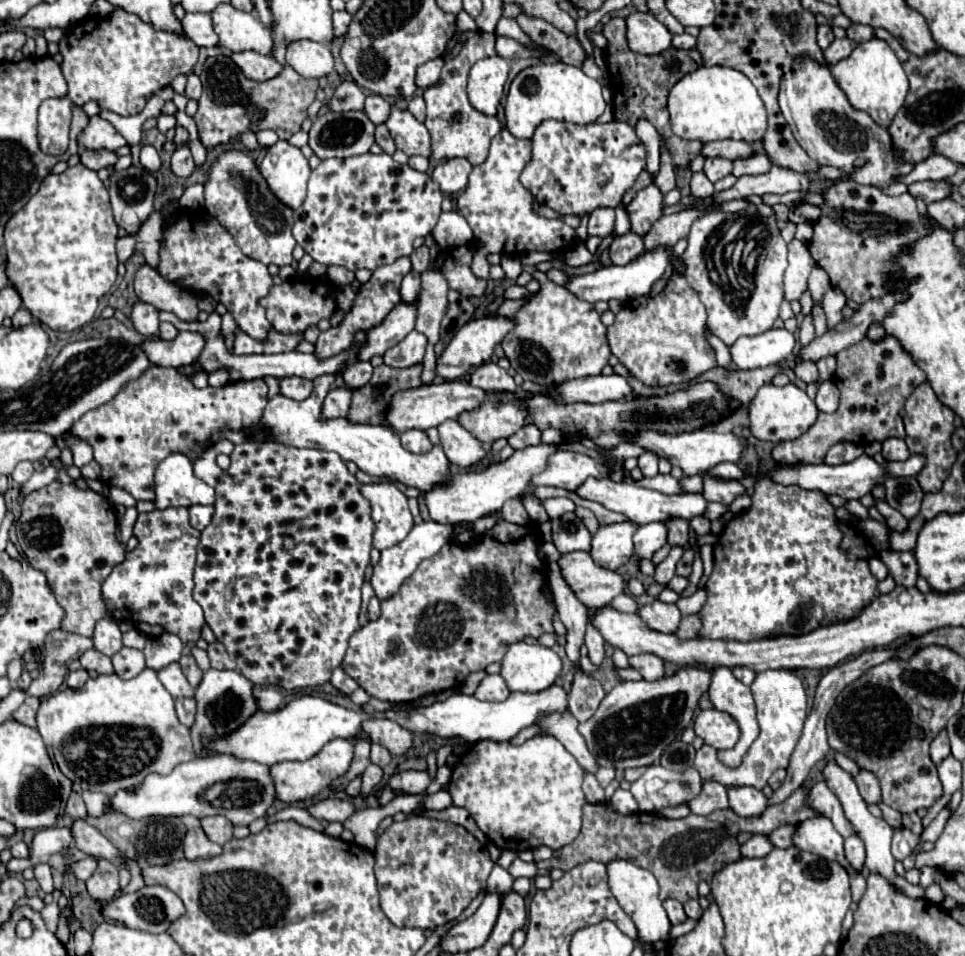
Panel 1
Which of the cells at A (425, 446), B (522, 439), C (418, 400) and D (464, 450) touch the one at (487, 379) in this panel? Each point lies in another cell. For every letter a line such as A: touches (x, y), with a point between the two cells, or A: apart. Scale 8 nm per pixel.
A: apart
B: apart
C: touches (477, 387)
D: apart

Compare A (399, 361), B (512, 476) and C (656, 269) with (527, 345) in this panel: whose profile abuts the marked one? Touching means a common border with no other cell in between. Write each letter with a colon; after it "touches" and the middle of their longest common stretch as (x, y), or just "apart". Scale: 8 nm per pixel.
A: apart
B: apart
C: touches (577, 297)

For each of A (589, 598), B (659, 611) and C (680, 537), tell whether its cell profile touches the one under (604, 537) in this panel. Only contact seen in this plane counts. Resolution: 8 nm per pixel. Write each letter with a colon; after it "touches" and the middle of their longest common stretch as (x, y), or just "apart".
A: touches (600, 563)
B: apart
C: apart

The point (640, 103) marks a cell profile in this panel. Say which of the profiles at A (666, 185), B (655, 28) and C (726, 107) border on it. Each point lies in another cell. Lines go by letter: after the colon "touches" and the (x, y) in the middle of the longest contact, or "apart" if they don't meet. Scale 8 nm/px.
A: touches (668, 150)
B: touches (638, 51)
C: touches (668, 111)

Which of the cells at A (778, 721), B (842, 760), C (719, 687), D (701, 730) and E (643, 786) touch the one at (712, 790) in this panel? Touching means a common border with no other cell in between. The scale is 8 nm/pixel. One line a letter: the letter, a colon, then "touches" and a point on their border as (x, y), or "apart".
A: touches (717, 781)
B: apart
C: apart
D: apart
E: touches (698, 795)

